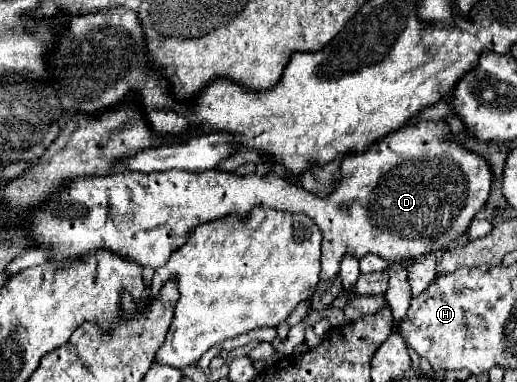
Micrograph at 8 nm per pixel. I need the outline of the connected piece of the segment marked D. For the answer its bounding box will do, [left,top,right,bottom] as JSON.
[31,121,493,281]

